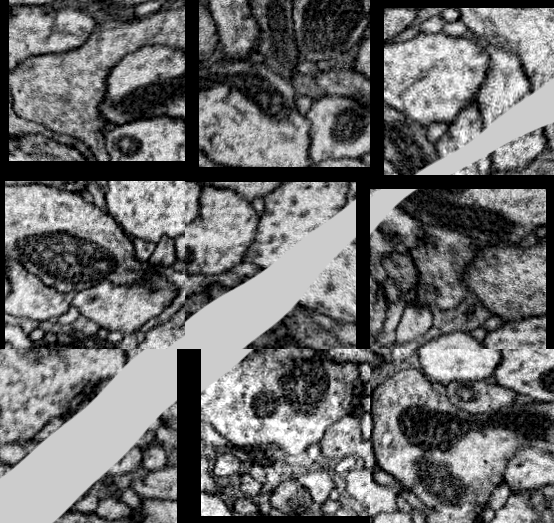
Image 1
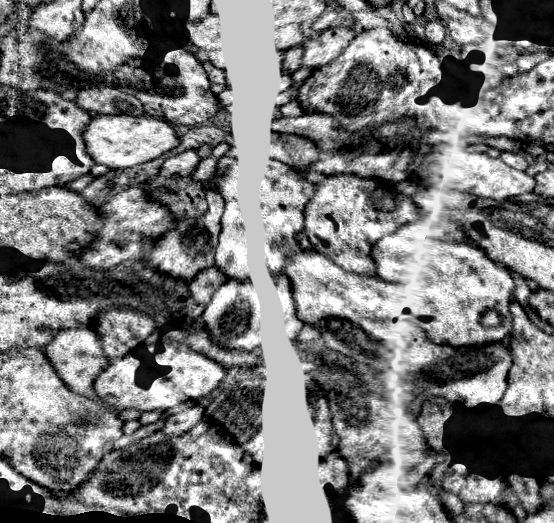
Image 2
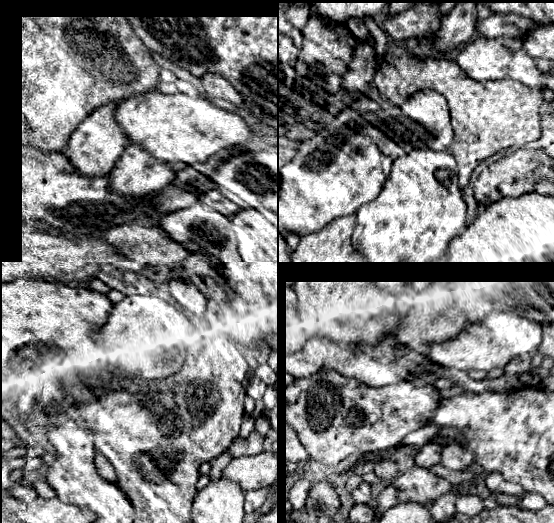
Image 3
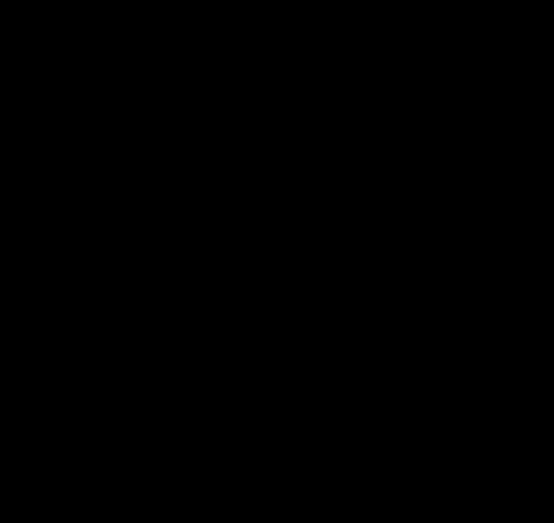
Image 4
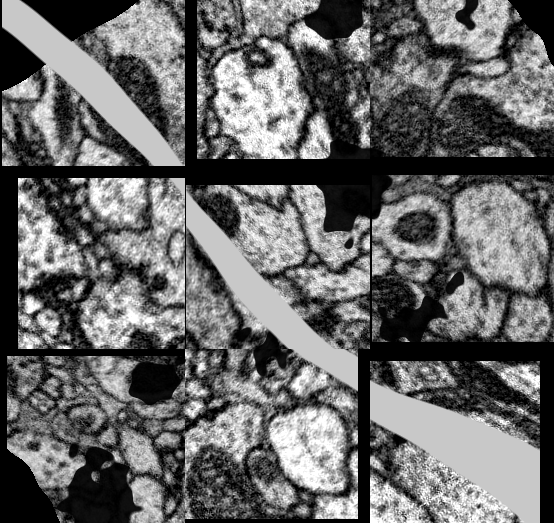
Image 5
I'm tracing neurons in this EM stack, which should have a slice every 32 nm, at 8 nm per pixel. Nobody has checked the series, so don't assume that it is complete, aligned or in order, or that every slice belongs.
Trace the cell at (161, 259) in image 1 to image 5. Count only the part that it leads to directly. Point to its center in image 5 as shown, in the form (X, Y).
(219, 145)

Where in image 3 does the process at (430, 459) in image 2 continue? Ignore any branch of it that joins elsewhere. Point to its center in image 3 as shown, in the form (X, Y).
(381, 39)

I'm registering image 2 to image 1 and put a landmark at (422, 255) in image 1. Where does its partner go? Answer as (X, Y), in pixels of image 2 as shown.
(164, 226)

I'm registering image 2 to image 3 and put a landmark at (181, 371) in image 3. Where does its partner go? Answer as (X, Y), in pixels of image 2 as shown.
(140, 99)

